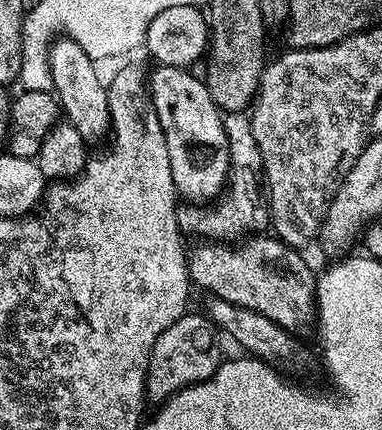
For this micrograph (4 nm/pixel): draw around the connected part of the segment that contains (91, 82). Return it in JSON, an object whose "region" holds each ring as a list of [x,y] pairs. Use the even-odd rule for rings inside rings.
{"region":[[[57,37],[47,47],[47,78],[51,91],[60,104],[64,118],[79,129],[79,137],[83,137],[86,145],[94,145],[111,131],[111,111],[109,109],[109,89],[106,80],[101,80],[97,72],[98,64],[75,41]]]}

